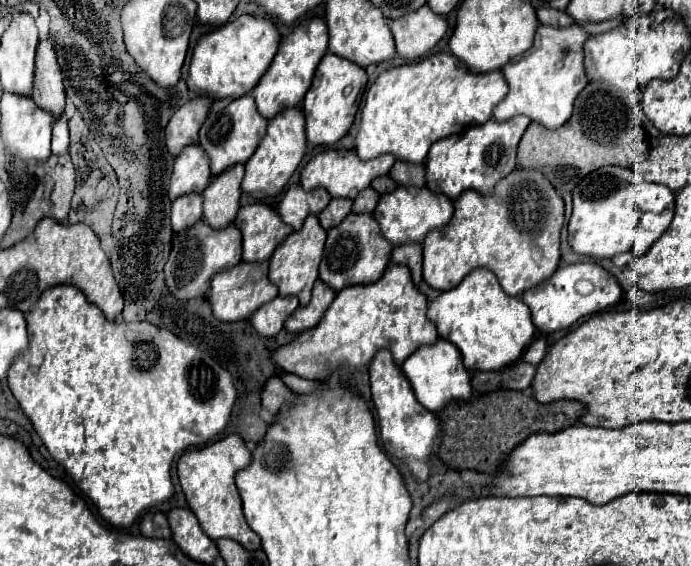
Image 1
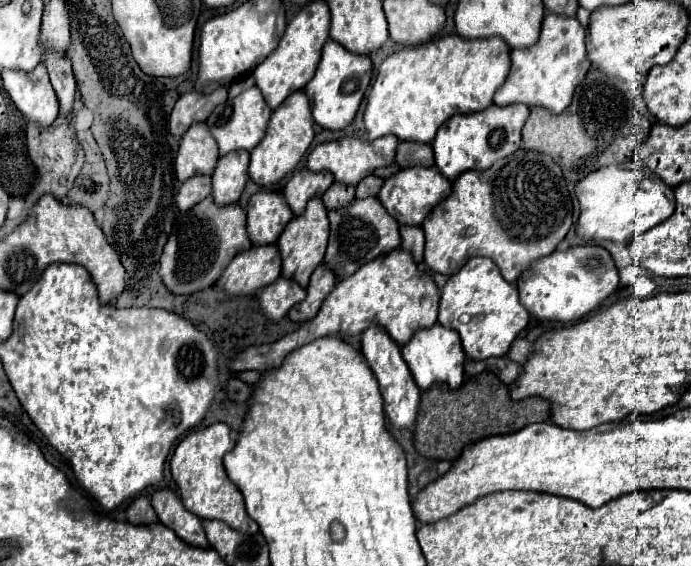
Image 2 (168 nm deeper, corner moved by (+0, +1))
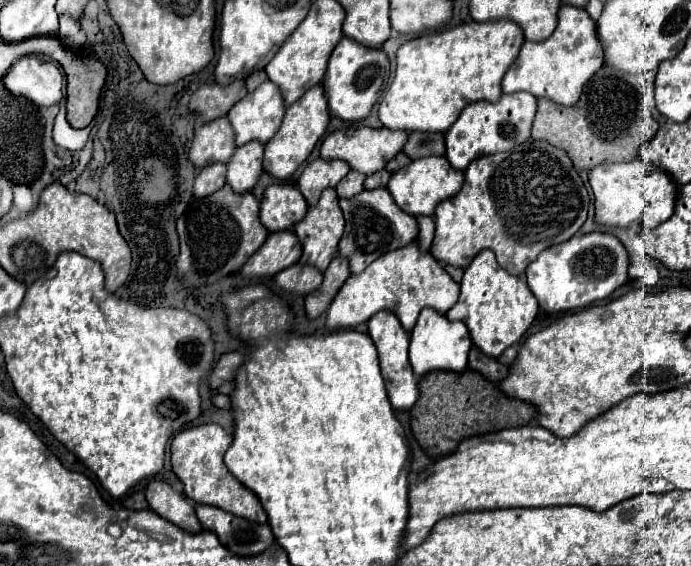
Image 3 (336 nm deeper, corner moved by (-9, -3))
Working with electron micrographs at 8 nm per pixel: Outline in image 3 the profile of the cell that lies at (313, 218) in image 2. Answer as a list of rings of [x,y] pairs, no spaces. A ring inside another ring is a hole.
[[[325,189],[319,203],[309,207],[307,215],[295,225],[295,233],[303,245],[301,263],[315,265],[325,271],[343,235],[343,213],[335,189]]]

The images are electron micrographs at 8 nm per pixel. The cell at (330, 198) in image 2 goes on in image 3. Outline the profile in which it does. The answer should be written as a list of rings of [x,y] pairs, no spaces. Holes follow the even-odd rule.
[[[351,169],[351,171],[345,175],[345,179],[341,179],[341,181],[337,183],[337,187],[335,187],[335,189],[337,189],[337,195],[339,195],[341,199],[347,199],[347,197],[353,197],[353,195],[361,193],[361,191],[363,191],[363,181],[365,181],[365,175]]]

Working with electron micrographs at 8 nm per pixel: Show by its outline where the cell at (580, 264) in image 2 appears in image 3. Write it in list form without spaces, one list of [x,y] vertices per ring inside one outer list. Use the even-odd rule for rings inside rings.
[[[591,231],[575,235],[561,245],[551,245],[537,255],[537,259],[525,269],[529,289],[539,301],[539,307],[547,313],[581,311],[595,301],[607,299],[617,287],[627,281],[629,255],[623,243],[611,233]]]

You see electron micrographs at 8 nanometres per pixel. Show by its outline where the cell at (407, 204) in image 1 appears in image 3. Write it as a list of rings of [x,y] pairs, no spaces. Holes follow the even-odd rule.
[[[435,155],[435,157],[425,157],[425,159],[415,159],[407,167],[397,169],[391,179],[387,189],[391,191],[395,203],[409,215],[433,215],[435,207],[439,201],[453,197],[463,185],[463,171],[453,169],[447,161],[447,157]]]

